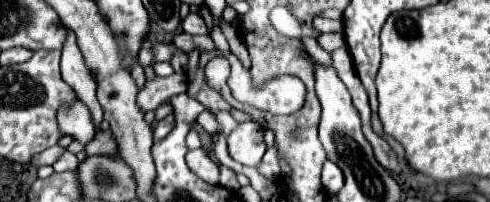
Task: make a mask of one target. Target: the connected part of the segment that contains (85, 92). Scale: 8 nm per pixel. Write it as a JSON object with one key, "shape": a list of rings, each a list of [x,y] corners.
{"shape":[[[65,27],[65,47],[63,47],[63,55],[61,55],[61,75],[63,75],[63,81],[67,85],[73,87],[73,91],[77,93],[79,99],[83,99],[93,115],[93,123],[95,123],[95,129],[99,129],[99,123],[103,119],[103,111],[101,111],[101,105],[97,103],[97,97],[95,97],[95,81],[91,79],[91,73],[89,69],[85,67],[83,63],[83,55],[77,47],[77,39],[73,35],[73,31],[69,27]]]}

